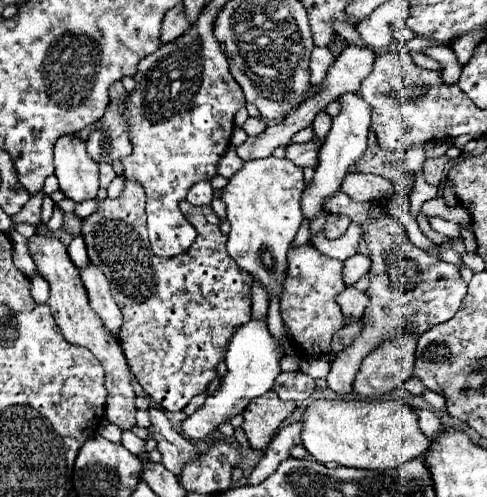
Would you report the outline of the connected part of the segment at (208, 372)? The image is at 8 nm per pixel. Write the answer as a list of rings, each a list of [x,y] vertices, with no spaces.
[[[128,180],[118,198],[106,198],[98,204],[98,210],[92,216],[82,220],[82,234],[90,262],[108,276],[112,284],[112,296],[124,316],[120,342],[132,374],[158,406],[168,412],[176,412],[208,388],[208,384],[216,378],[216,366],[224,362],[224,350],[228,348],[232,332],[250,320],[252,276],[236,268],[236,262],[232,256],[228,256],[226,236],[220,232],[220,218],[214,214],[214,210],[210,206],[194,206],[188,200],[182,200],[180,208],[188,222],[192,222],[192,226],[198,230],[194,244],[184,254],[158,258],[150,250],[145,201],[144,188]]]

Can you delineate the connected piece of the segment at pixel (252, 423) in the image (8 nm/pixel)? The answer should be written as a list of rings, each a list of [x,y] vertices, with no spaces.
[[[268,390],[264,396],[252,400],[252,404],[248,404],[248,410],[242,412],[242,428],[248,436],[250,446],[264,450],[270,444],[276,428],[292,414],[294,406],[294,402],[280,400],[274,390]]]

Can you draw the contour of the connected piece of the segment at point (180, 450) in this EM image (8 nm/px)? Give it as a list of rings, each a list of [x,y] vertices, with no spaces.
[[[148,408],[148,414],[150,414],[150,426],[146,430],[150,438],[158,442],[162,464],[178,476],[182,472],[182,466],[196,456],[196,446],[172,428],[162,408]]]

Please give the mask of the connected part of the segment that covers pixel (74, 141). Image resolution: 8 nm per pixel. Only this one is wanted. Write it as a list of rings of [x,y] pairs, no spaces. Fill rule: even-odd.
[[[60,136],[54,144],[54,166],[60,190],[66,198],[80,202],[96,198],[98,192],[98,164],[88,158],[86,142],[72,136]]]

